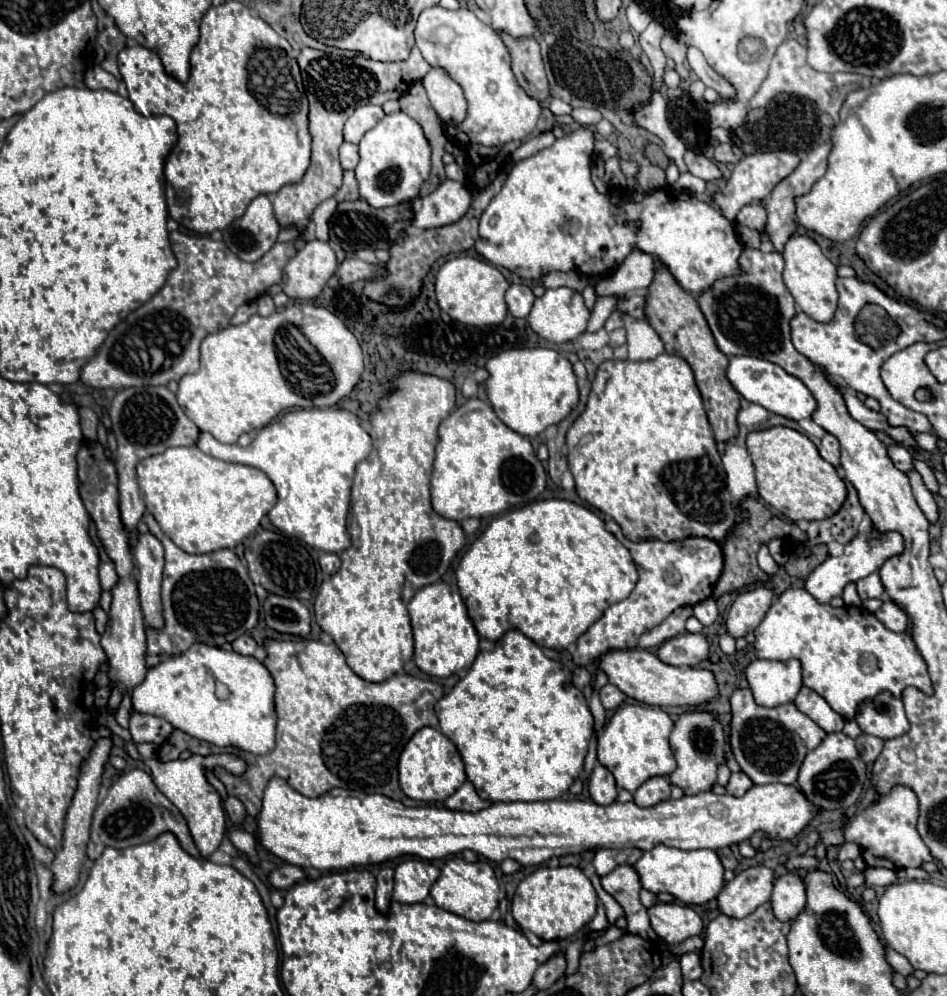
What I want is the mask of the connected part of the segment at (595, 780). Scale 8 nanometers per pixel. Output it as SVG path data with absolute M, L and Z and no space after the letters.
M597 764L597 766L593 768L593 772L591 772L591 778L589 778L589 794L591 794L591 798L593 798L597 804L601 804L601 806L611 804L613 800L617 800L615 778L613 778L613 774L611 774L605 766L601 766L601 764Z

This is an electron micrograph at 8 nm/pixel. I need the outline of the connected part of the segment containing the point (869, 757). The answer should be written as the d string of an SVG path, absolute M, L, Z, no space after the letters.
M859 734L855 738L855 744L857 744L857 750L859 750L861 758L867 764L875 762L875 758L881 754L881 748L883 748L883 740L877 738L877 736L871 736L871 734Z

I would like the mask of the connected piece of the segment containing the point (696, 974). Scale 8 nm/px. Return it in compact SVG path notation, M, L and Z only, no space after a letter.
M687 952L687 954L683 954L683 956L679 958L679 964L681 964L681 972L683 972L683 978L685 978L685 980L697 980L697 978L701 978L703 968L701 968L699 954Z

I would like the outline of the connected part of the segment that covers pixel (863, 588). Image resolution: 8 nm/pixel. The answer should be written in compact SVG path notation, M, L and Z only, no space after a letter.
M877 572L857 580L857 592L861 596L861 600L867 600L867 598L881 598L885 594L885 588L881 584L881 578Z

